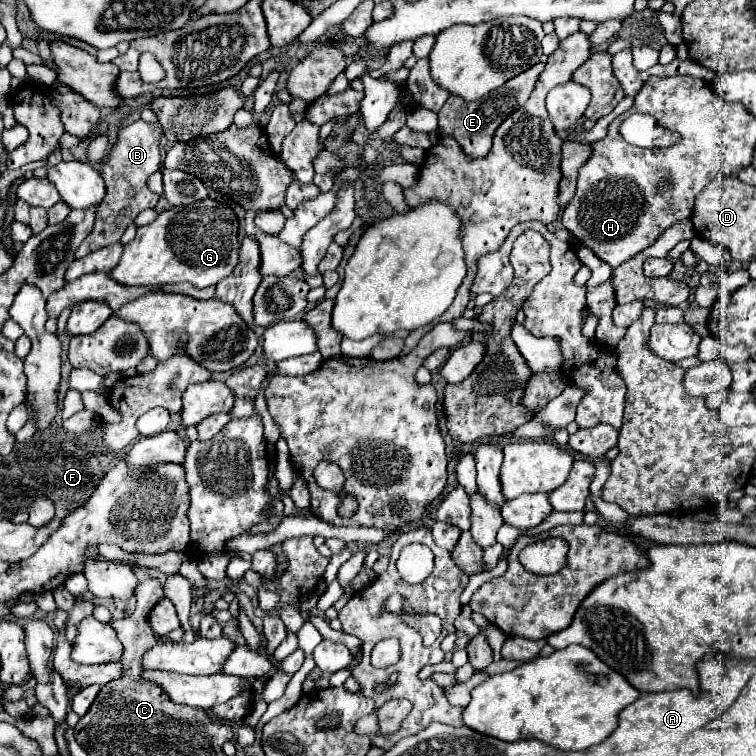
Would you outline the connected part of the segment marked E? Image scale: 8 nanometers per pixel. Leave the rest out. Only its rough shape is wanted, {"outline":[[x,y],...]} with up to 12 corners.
{"outline":[[543,63],[479,101],[451,95],[439,131],[471,159],[491,151],[495,129],[523,107]]}

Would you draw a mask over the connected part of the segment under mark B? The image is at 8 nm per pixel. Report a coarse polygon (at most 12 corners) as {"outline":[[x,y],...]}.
{"outline":[[135,121],[101,163],[107,185],[81,259],[117,243],[159,195],[161,125]]}

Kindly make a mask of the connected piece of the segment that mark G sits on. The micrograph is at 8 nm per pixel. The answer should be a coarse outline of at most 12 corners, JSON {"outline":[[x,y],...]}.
{"outline":[[215,199],[139,227],[109,275],[123,285],[233,275],[239,219]]}

